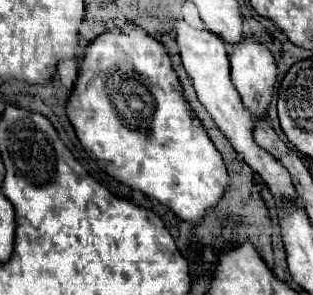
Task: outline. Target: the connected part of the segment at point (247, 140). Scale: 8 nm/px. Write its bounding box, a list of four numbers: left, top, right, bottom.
[173,19,297,199]

